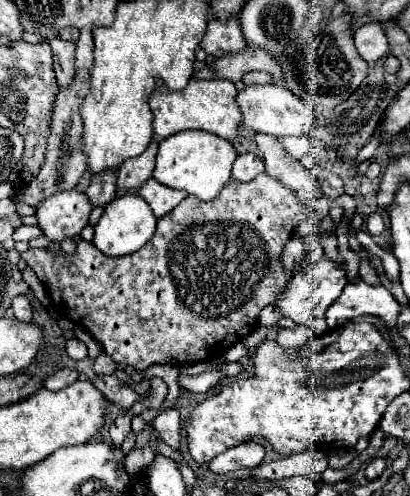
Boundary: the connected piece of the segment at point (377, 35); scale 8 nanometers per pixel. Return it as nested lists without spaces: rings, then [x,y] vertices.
[[[369,24],[369,26],[357,28],[353,38],[355,38],[355,46],[357,46],[361,58],[367,60],[369,66],[381,62],[389,52],[387,36],[379,24]]]

